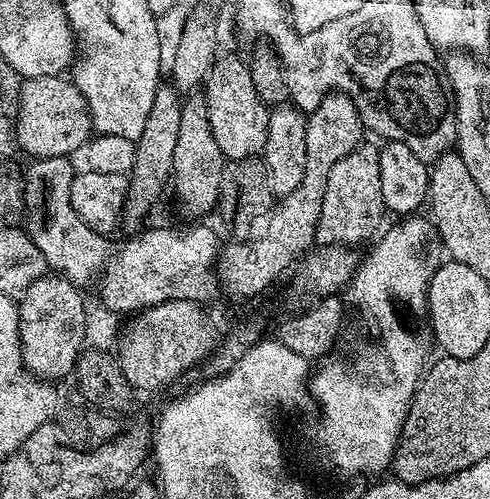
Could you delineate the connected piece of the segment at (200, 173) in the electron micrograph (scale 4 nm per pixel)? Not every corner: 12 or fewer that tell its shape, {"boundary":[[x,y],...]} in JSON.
{"boundary":[[205,92],[182,102],[172,193],[192,219],[214,213],[227,159]]}

